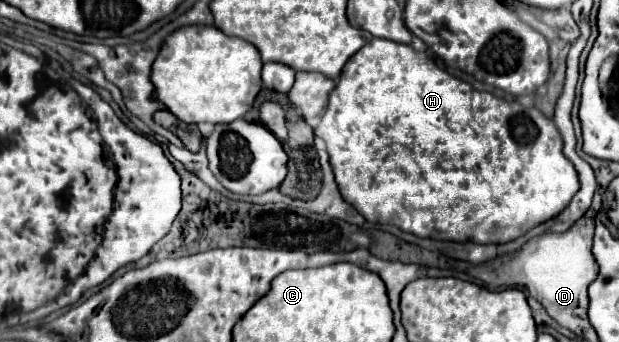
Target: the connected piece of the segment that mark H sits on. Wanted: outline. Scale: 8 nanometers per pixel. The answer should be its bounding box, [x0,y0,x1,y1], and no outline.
[314,38,578,244]

